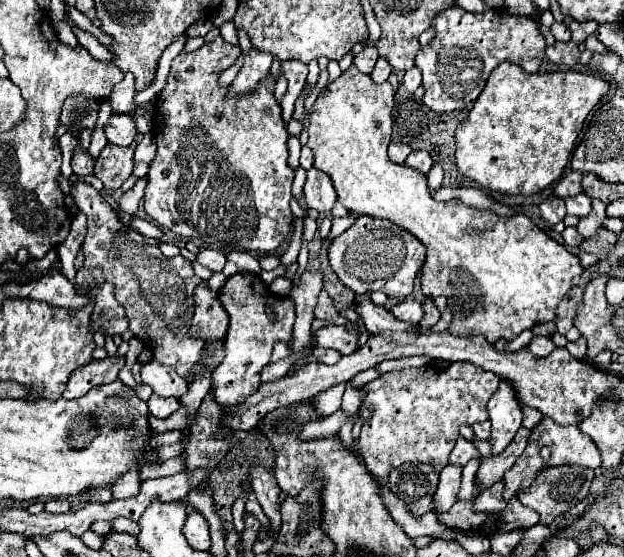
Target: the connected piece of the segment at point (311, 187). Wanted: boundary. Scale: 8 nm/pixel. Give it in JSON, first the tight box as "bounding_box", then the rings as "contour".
{"bounding_box":[305,169,337,213],"contour":[[[309,169],[307,171],[307,181],[305,181],[305,199],[307,205],[315,211],[329,213],[337,201],[337,191],[333,187],[333,181],[327,173]]]}

